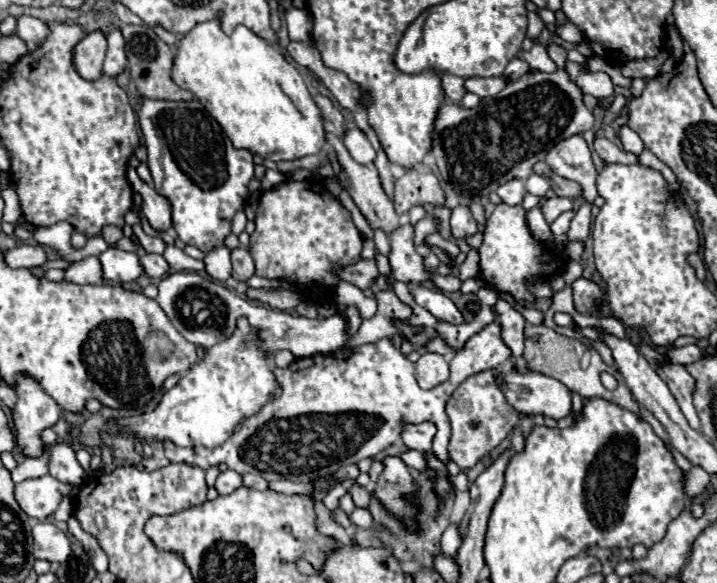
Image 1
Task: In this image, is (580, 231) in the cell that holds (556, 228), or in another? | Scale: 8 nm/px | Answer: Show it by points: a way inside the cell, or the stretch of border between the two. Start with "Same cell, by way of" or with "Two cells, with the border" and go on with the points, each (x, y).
Two cells, with the border (567, 235), (568, 229), (570, 229), (570, 223), (572, 222), (572, 219), (574, 218), (574, 215), (577, 212)

